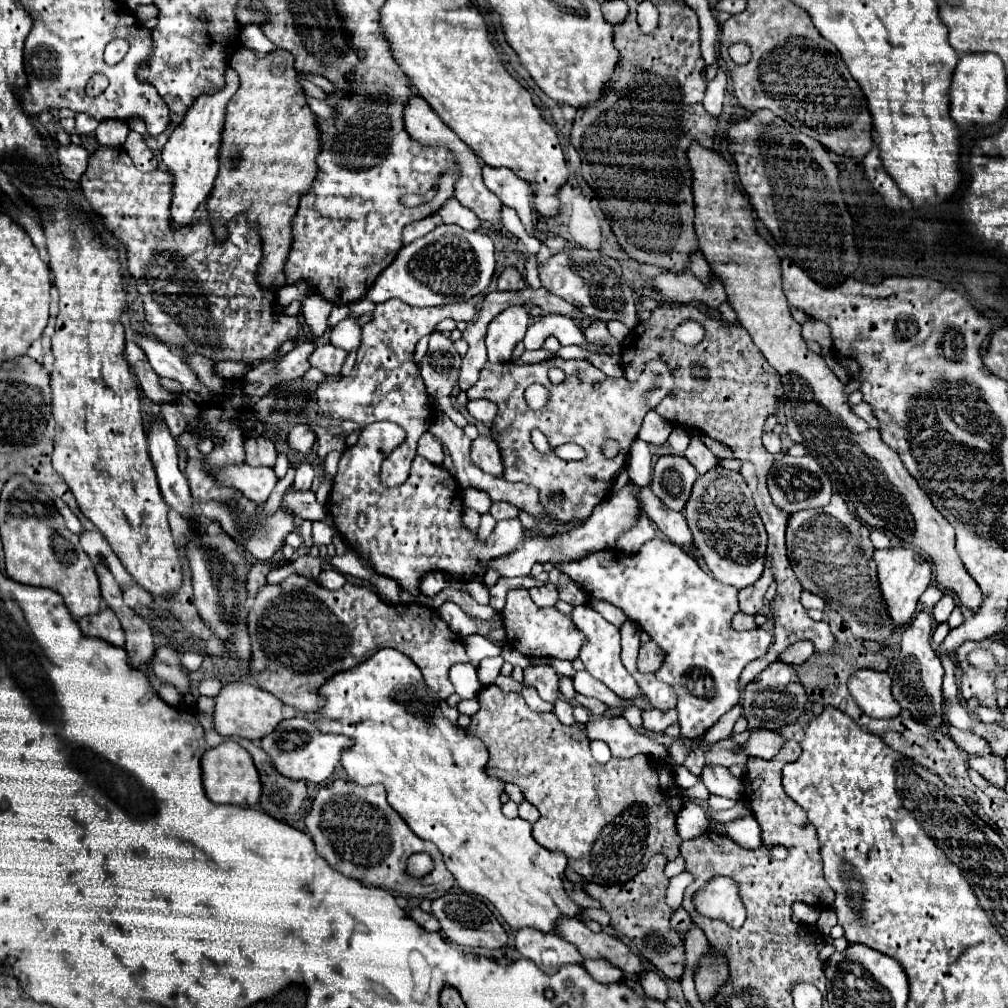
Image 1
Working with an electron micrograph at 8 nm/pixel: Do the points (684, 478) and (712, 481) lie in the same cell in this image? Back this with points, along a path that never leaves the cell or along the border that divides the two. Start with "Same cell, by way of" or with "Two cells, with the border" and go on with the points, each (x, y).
Two cells, with the border (682, 512), (683, 508), (685, 507), (686, 501), (688, 500), (688, 497), (690, 497), (691, 488), (694, 486), (695, 480), (698, 479), (699, 475)

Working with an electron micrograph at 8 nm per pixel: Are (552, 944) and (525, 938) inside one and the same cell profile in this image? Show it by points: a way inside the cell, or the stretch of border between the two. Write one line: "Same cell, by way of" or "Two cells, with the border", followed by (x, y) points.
Same cell, by way of (539, 941)

